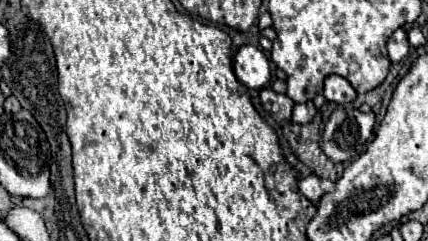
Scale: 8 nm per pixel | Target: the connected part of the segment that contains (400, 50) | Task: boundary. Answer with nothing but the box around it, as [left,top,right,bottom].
[388,29,410,63]

